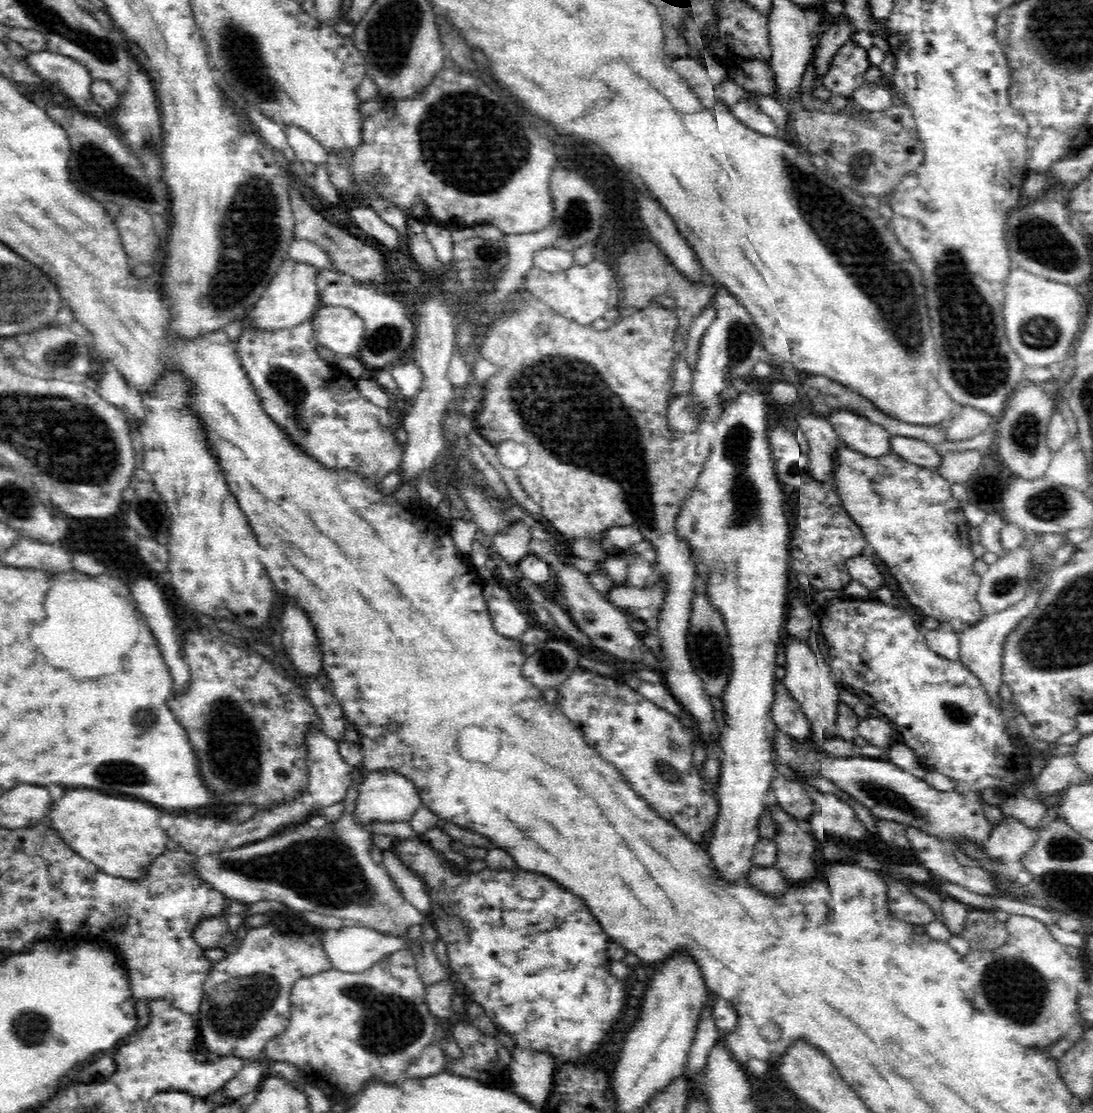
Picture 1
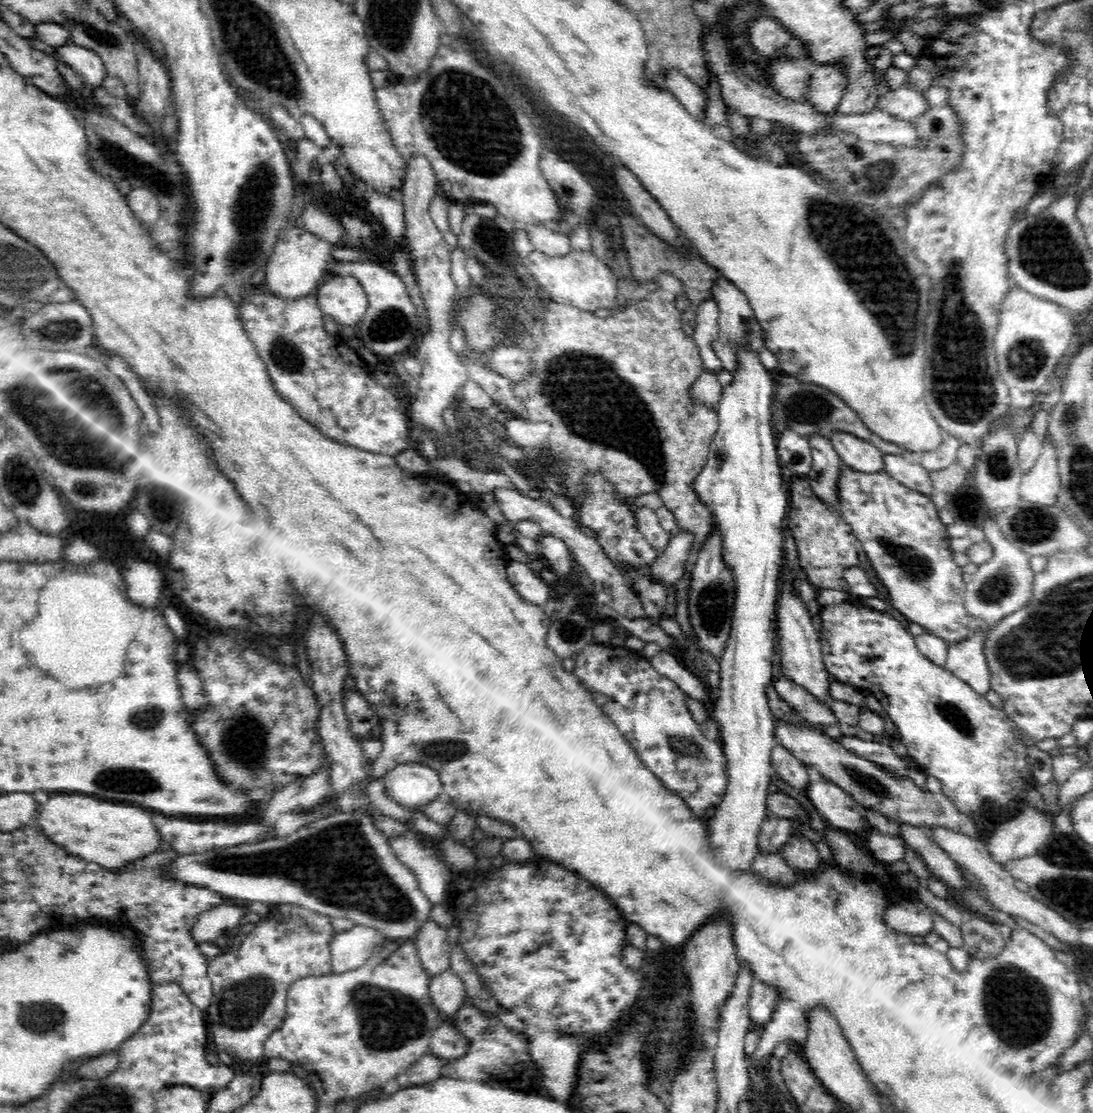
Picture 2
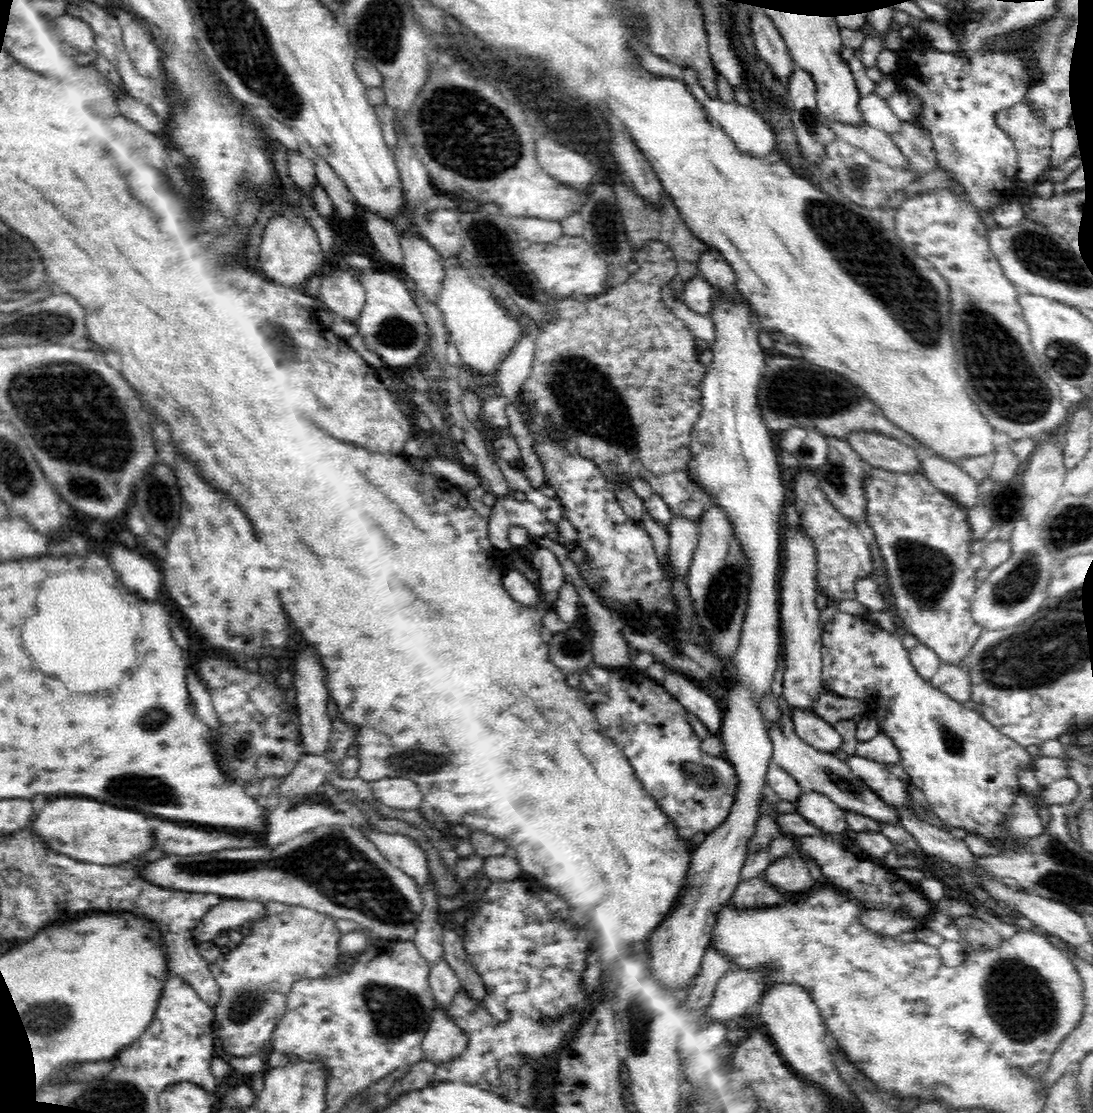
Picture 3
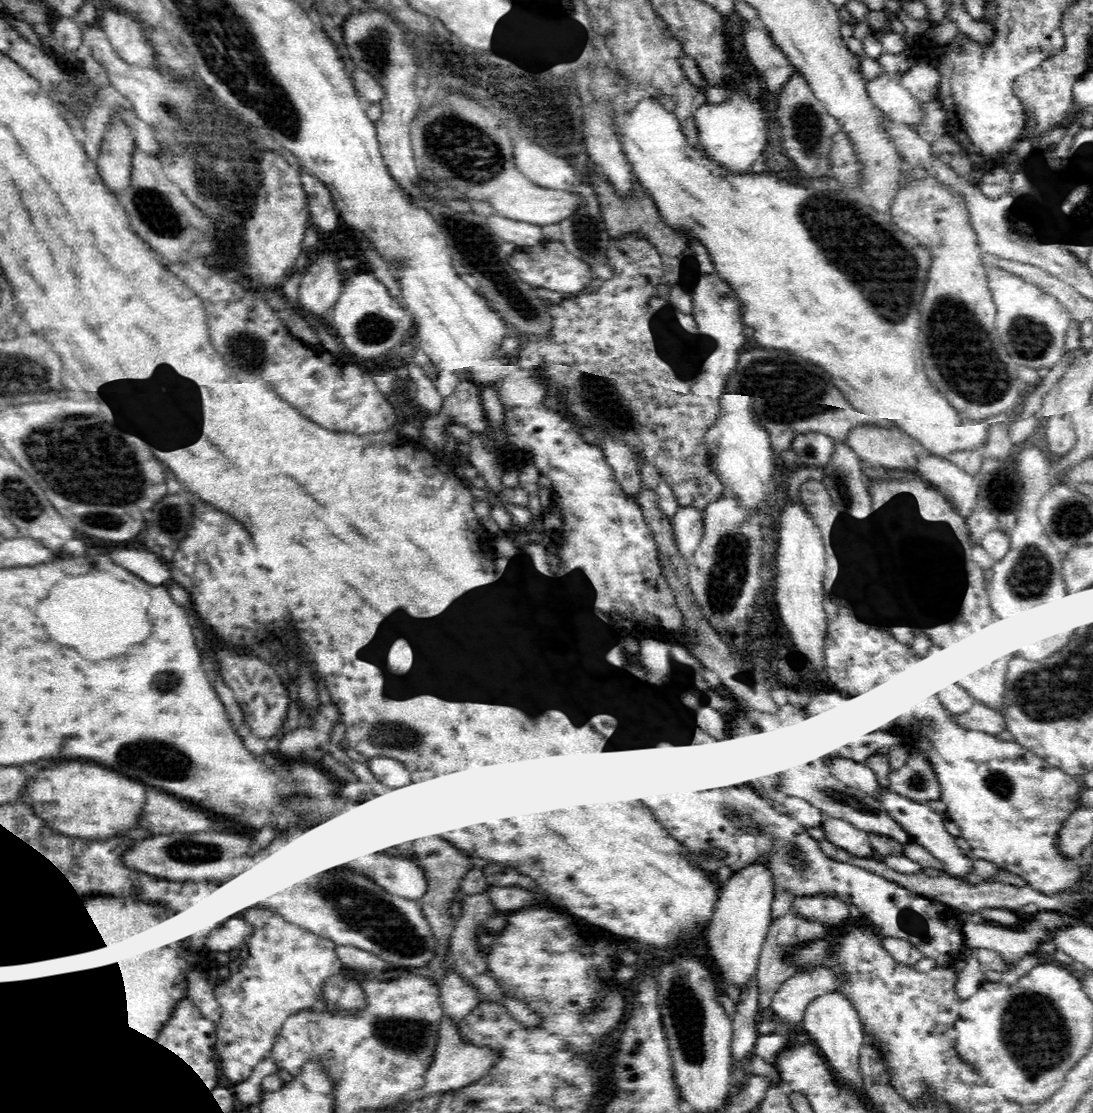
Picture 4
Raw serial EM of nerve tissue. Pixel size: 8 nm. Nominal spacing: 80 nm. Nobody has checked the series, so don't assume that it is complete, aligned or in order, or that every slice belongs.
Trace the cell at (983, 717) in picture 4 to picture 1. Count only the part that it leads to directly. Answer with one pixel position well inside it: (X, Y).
(980, 651)

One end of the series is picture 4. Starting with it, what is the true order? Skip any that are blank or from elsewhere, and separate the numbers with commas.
4, 3, 2, 1

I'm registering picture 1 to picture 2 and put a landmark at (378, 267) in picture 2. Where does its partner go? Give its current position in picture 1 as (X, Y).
(375, 290)

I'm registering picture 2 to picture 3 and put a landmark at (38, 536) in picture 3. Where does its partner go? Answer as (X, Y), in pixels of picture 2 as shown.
(40, 541)

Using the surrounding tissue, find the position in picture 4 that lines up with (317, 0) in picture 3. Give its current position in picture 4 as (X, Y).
(310, 10)

